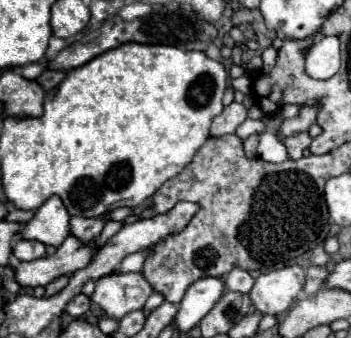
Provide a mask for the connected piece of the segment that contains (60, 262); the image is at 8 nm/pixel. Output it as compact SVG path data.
M68 235L64 243L50 257L40 257L28 263L18 263L16 281L24 287L46 287L52 279L60 275L72 275L78 269L88 267L96 253L96 247L84 247L80 239Z

